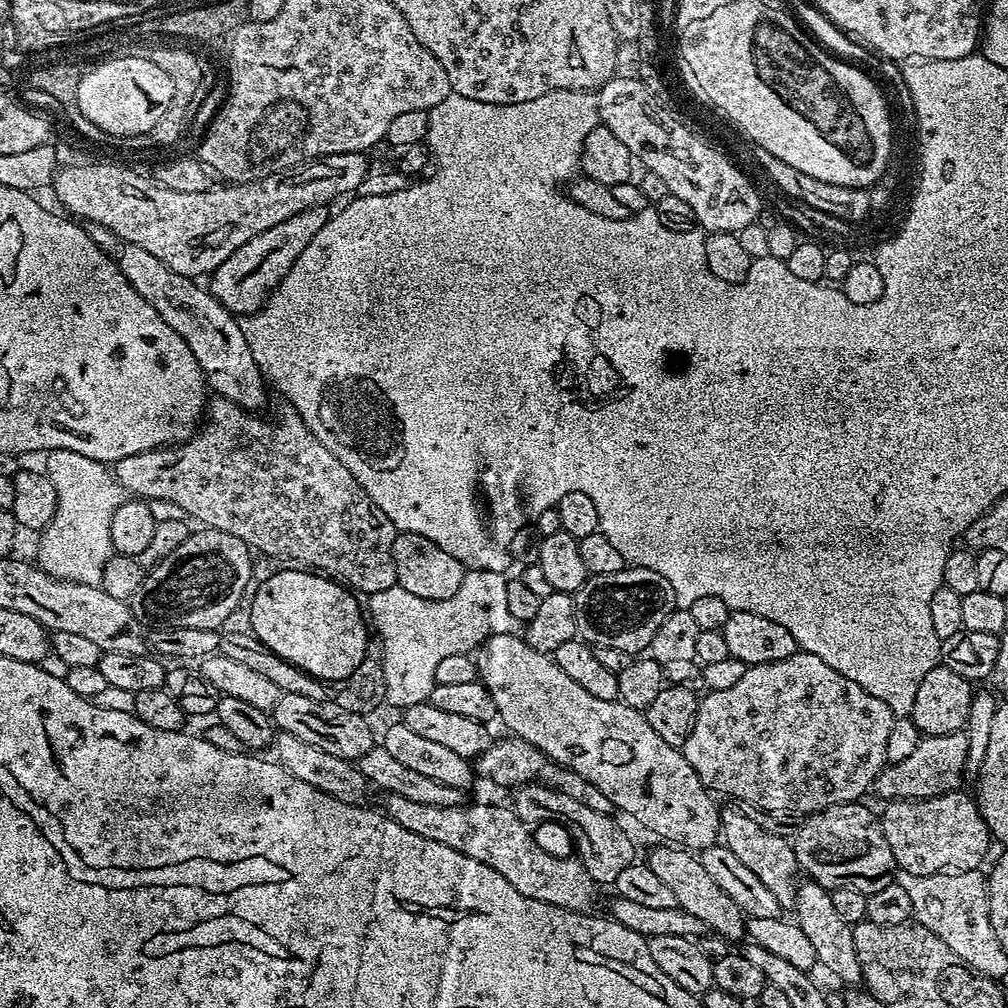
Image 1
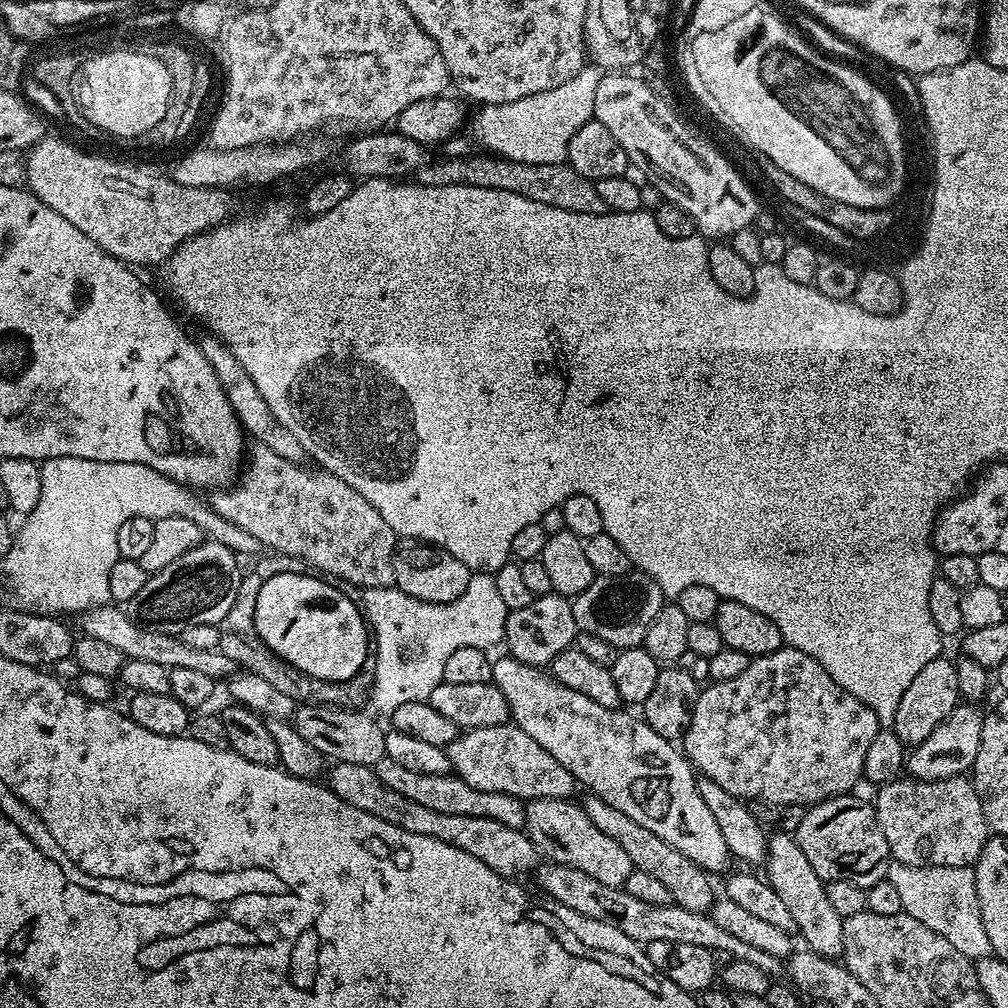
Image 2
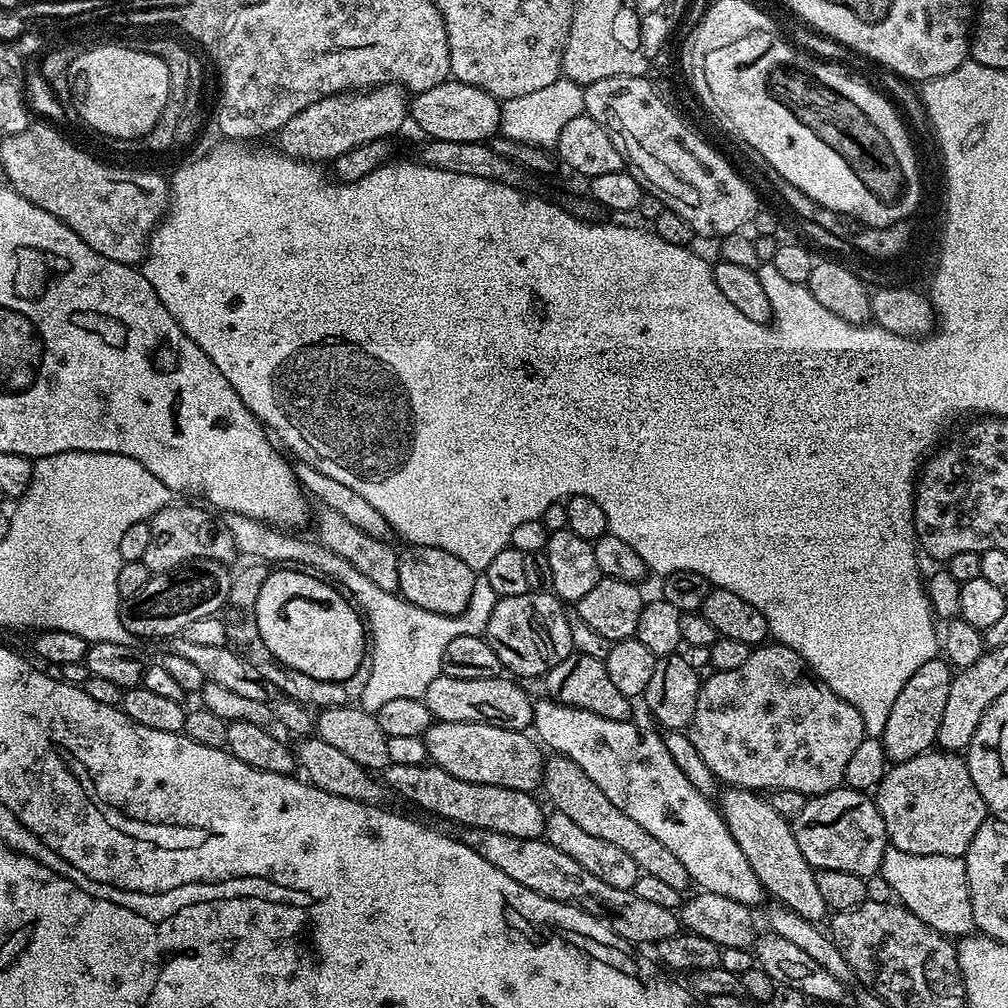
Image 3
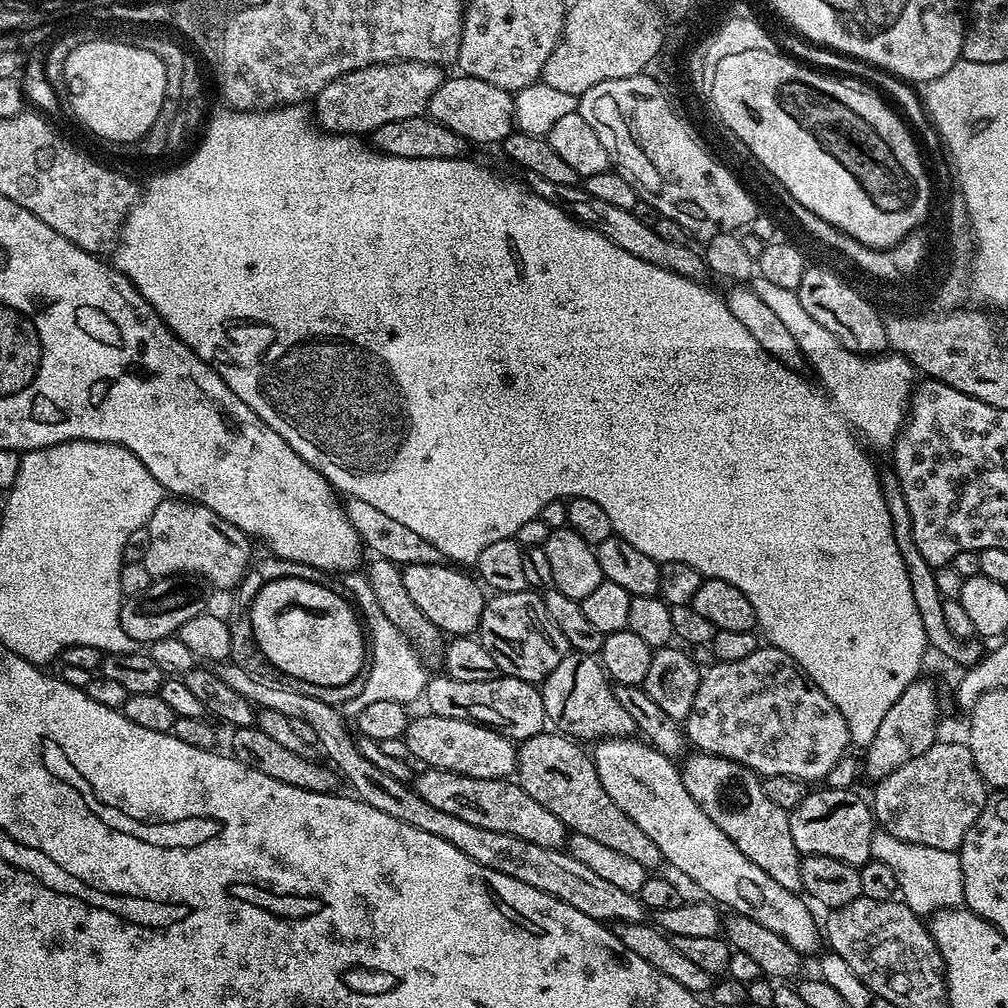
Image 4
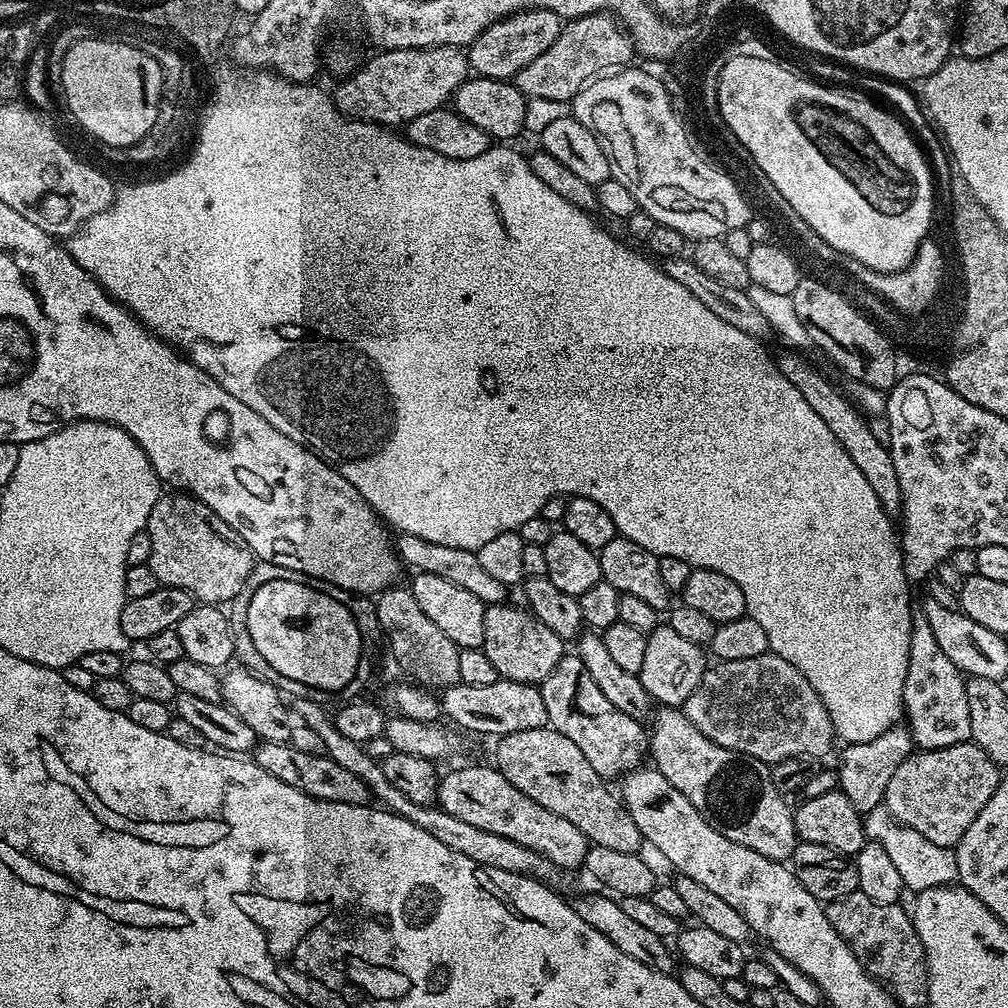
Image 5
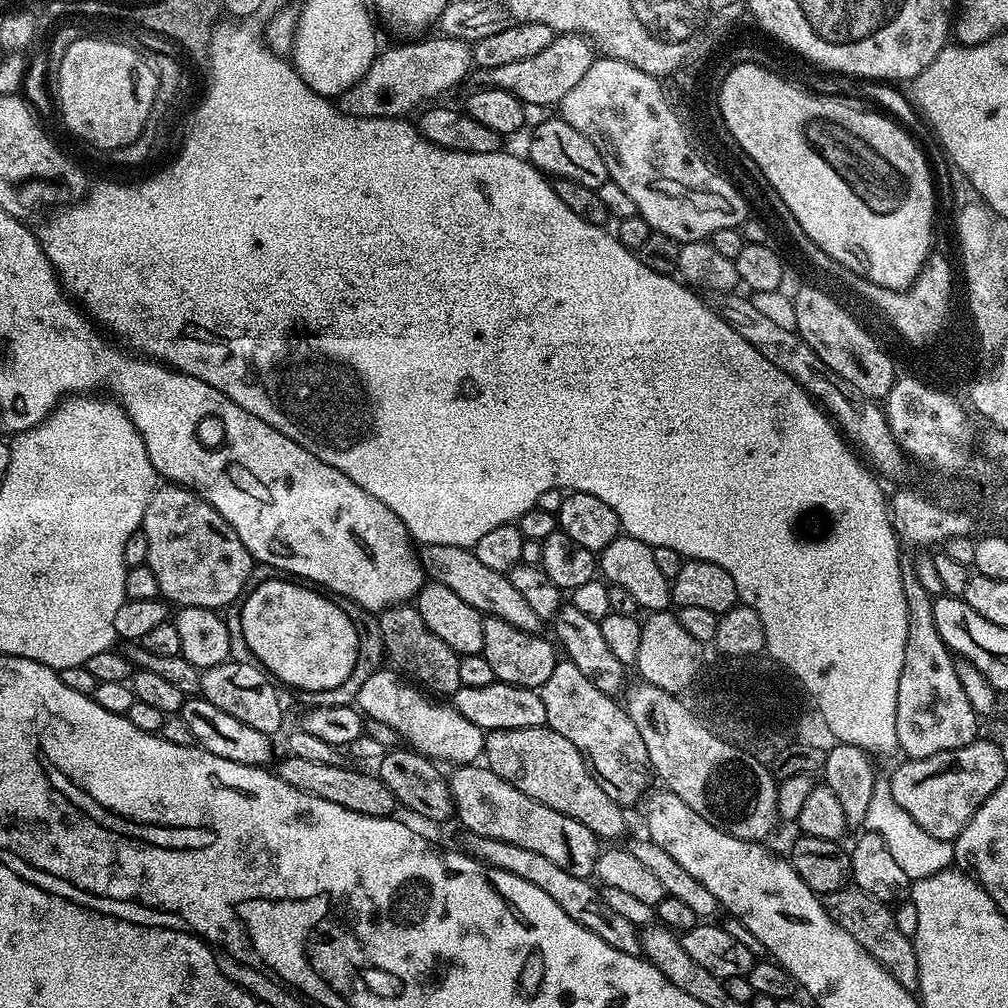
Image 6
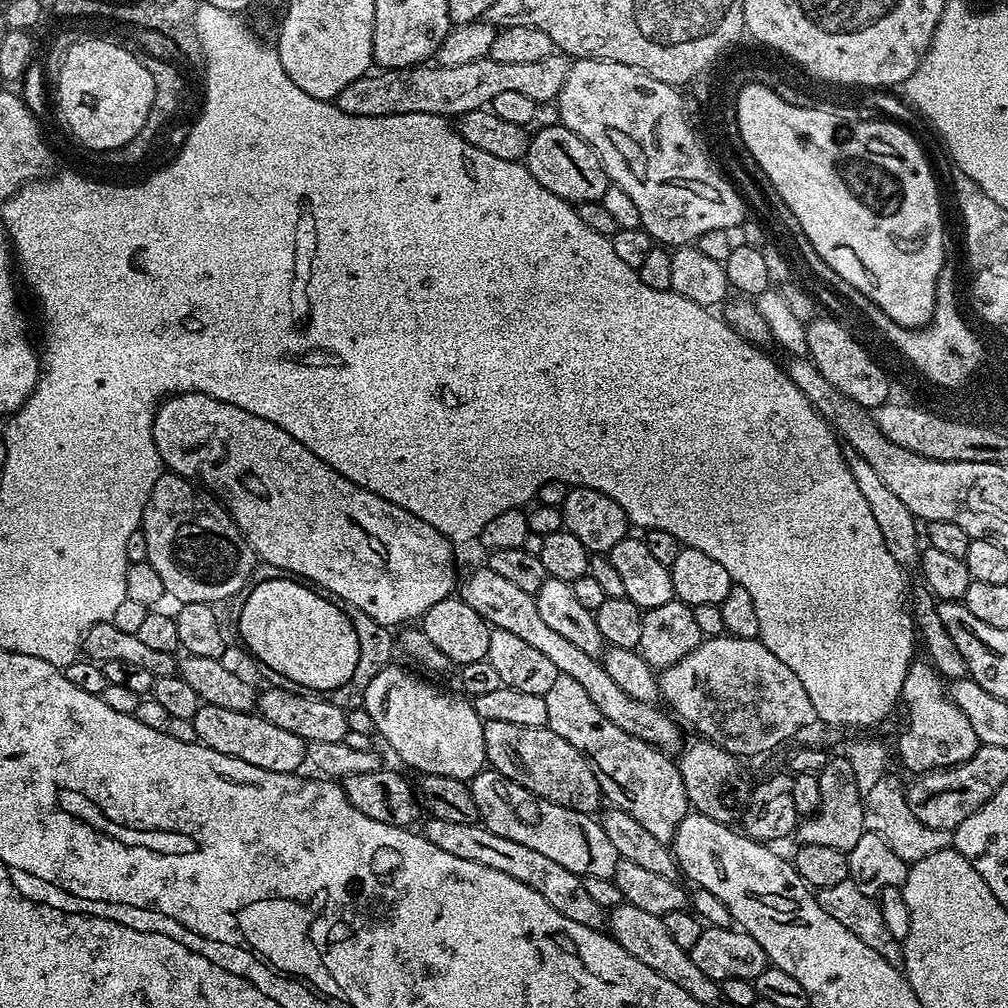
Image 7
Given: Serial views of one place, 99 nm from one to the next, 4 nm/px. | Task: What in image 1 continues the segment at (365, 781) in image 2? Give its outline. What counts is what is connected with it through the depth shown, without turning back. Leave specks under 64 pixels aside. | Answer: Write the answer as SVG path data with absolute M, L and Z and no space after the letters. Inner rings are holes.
M393 792L387 793L383 799L384 815L398 822L398 826L410 830L410 834L422 834L422 838L442 842L442 846L450 846L450 850L458 850L458 854L466 854L466 858L474 858L482 862L482 866L490 866L490 870L498 870L498 874L502 874L502 878L506 878L518 894L526 894L526 898L571 912L593 911L592 903L596 900L598 885L590 878L586 866L582 866L576 858L559 860L551 856L532 837L533 829L518 818L516 809L507 803L465 802L454 806L425 806L423 802L413 802L411 798L402 798L402 794Z

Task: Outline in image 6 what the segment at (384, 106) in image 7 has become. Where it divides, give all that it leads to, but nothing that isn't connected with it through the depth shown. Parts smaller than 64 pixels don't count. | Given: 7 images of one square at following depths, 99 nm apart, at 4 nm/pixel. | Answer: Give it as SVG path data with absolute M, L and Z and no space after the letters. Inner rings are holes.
M567 34L553 35L550 46L534 58L522 58L522 62L510 62L507 66L494 66L483 73L483 83L489 88L501 88L513 94L525 104L537 103L538 106L556 106L578 82L582 82L586 70L590 70L594 59L594 48L582 36Z

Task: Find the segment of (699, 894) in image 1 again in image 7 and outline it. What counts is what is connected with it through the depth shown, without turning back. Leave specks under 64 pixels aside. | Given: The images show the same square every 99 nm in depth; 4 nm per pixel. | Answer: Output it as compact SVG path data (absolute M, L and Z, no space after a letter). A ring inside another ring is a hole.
M484 721L484 755L491 771L502 774L506 780L530 790L541 800L549 800L558 806L566 806L570 810L596 814L602 808L602 793L598 786L598 778L594 778L594 770L588 764L588 759L566 738L558 738L554 730L547 726L535 728L534 726L514 726L514 722Z

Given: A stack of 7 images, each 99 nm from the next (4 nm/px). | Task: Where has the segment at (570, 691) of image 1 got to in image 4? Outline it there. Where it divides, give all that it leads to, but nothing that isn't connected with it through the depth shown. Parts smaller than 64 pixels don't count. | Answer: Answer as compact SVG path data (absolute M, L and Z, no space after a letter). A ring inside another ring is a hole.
M604 738L597 744L600 745L597 746L596 752L591 753L592 763L598 770L598 778L606 794L610 794L610 798L614 798L614 802L634 821L638 830L642 830L642 834L647 834L650 842L658 846L661 857L667 863L669 860L682 875L689 876L705 892L701 893L709 901L725 909L732 908L728 910L735 915L754 918L754 922L766 926L766 930L774 930L778 938L786 938L786 942L790 942L790 946L794 946L794 950L801 954L808 954L822 944L822 932L818 927L818 920L816 924L811 910L808 909L809 901L803 895L784 889L774 878L766 874L765 870L760 869L738 850L738 846L706 816L699 808L698 802L687 792L681 780L681 769L675 768L672 765L675 763L669 757L663 756L651 744L640 738Z

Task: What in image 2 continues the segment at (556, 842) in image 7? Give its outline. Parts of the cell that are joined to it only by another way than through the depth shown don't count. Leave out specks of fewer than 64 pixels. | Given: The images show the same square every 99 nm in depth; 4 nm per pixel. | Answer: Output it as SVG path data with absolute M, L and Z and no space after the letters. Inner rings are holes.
M384 756L375 766L378 778L390 786L390 790L398 790L398 794L406 794L413 802L426 806L429 810L438 810L438 814L466 814L470 818L494 818L511 828L520 828L524 822L524 804L515 796L507 796L501 792L479 792L474 786L467 784L462 777L455 774L417 774L414 770L406 770L406 766L398 766L394 758Z

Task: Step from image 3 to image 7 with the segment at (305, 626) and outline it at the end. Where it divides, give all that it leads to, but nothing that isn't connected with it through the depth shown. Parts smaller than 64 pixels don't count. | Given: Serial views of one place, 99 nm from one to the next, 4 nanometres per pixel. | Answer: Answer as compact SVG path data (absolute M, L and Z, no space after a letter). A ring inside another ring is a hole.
M296 578L266 580L260 585L249 587L247 593L248 597L238 615L240 636L244 639L245 646L270 671L285 676L289 685L300 690L311 690L316 694L327 694L341 688L354 674L354 666L358 666L360 653L358 634L335 599L321 594L315 587Z

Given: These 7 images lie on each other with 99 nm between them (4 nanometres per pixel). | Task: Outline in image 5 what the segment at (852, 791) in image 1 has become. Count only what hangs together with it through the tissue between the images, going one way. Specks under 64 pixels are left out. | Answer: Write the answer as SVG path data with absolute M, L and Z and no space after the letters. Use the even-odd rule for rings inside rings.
M771 650L758 658L713 663L702 674L702 682L698 682L690 698L684 701L682 711L706 738L718 746L741 752L769 766L795 756L817 758L823 752L830 751L834 741L832 719L814 686L810 686L806 677L797 668L790 666L786 658Z

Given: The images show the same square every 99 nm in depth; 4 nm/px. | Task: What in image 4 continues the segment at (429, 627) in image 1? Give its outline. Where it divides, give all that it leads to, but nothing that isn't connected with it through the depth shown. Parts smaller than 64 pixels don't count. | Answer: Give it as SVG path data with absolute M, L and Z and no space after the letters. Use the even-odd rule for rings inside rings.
M358 570L347 572L342 583L345 591L349 595L352 594L351 599L357 606L367 630L370 639L370 665L367 669L368 674L366 672L364 676L366 680L361 683L359 694L342 704L339 707L340 713L345 719L354 720L366 706L371 706L373 703L398 702L406 706L415 699L418 700L424 693L428 673L426 674L422 660L416 652L417 647L401 631L399 625L383 613L365 573Z

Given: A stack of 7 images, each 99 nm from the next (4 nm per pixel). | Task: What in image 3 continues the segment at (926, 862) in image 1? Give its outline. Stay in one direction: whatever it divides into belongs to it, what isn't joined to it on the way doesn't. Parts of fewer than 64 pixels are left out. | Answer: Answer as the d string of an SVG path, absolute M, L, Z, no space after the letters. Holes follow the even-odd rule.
M929 750L921 756L893 763L875 789L874 801L885 823L889 845L914 855L963 857L970 842L974 842L974 834L978 834L978 826L982 826L990 812L982 794L978 794L978 786L974 786L974 778L970 778L967 759L947 750Z

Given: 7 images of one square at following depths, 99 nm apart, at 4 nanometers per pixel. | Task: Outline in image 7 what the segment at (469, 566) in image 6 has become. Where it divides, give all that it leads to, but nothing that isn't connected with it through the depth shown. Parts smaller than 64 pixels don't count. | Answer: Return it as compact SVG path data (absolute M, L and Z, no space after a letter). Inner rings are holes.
M480 566L480 568L474 569L465 580L463 577L459 581L458 596L459 599L466 602L466 606L478 610L478 614L482 614L482 618L492 628L510 630L510 634L523 638L529 646L534 646L534 650L538 650L546 658L550 658L550 662L554 662L560 675L574 678L574 682L578 682L578 686L582 686L582 690L586 690L586 694L590 694L590 702L594 702L594 706L598 706L598 710L602 710L602 714L606 714L606 718L610 718L610 722L614 722L614 726L618 726L620 730L626 730L626 734L634 734L634 738L642 738L647 744L653 744L661 750L673 750L672 748L676 750L681 747L681 725L663 707L657 706L655 703L636 701L626 694L626 691L622 690L606 674L606 670L597 657L585 654L582 650L578 650L578 646L566 642L566 638L562 638L562 634L555 632L539 616L533 593L512 585L506 578L494 574L494 570L490 570L487 566Z

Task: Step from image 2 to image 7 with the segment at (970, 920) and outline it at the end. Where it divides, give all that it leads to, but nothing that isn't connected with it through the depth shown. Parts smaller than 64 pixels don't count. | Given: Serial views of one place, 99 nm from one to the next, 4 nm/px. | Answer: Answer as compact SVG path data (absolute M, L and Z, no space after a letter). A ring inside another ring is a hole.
M886 774L878 778L878 783L870 790L870 794L864 797L864 809L862 810L862 822L864 831L878 834L894 850L898 857L911 864L920 861L929 854L934 854L943 848L953 847L953 829L934 830L934 826L926 826L914 818L914 810L910 810L906 795L906 784L898 777Z

